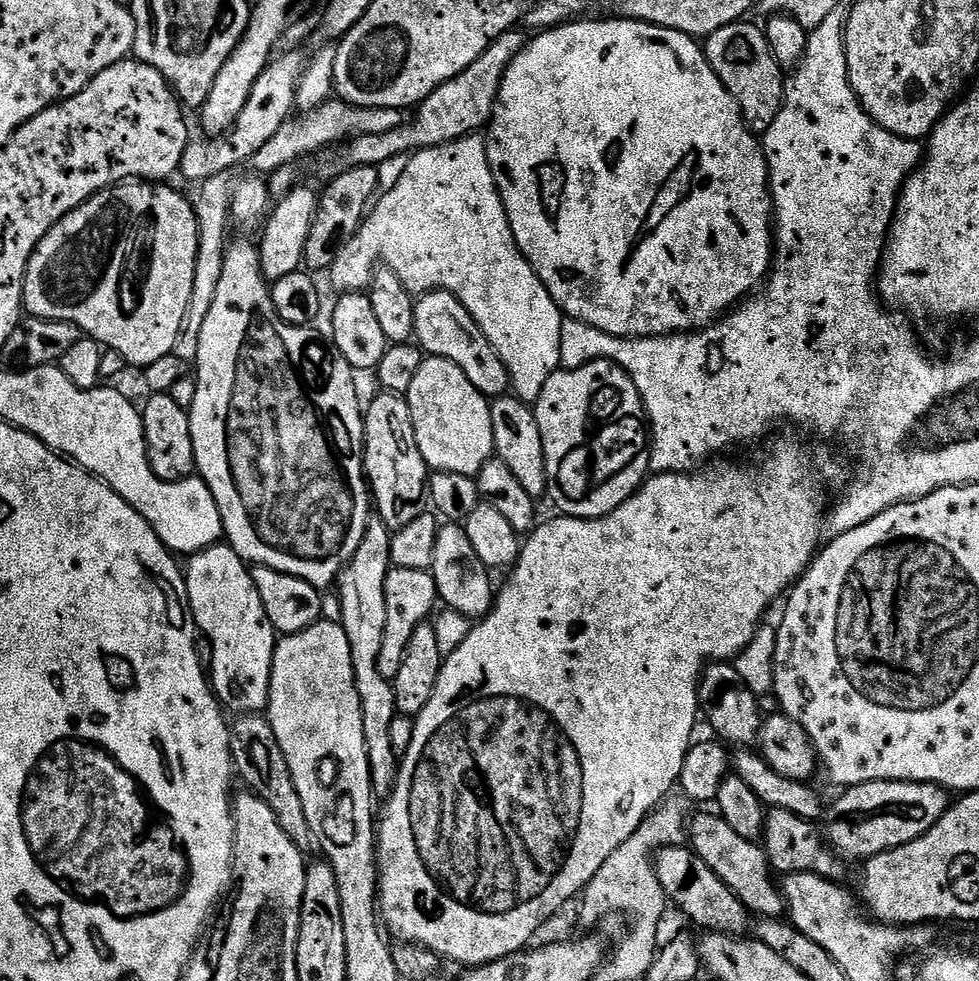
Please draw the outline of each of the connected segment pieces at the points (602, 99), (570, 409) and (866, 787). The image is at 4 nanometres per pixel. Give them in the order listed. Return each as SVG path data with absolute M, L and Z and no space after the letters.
M580 18L580 19L577 19L577 20L576 20L576 21L575 21L575 22L565 22L565 23L563 23L563 24L561 24L561 25L559 25L559 26L557 26L557 27L555 27L555 28L549 28L549 29L547 29L547 30L544 30L544 31L541 31L541 32L540 32L540 33L539 33L539 34L536 34L536 35L533 35L533 36L536 36L536 37L534 37L534 38L533 38L533 40L532 40L532 37L531 37L531 39L529 39L529 40L528 40L528 41L527 41L527 43L525 43L525 45L524 45L524 48L523 48L523 49L522 49L522 51L520 51L520 52L519 52L519 53L518 53L518 55L516 55L516 57L515 57L515 58L513 58L513 59L512 59L512 61L511 61L511 62L510 62L510 66L509 66L509 67L508 67L508 69L507 69L507 70L506 70L506 74L505 74L505 75L504 75L504 77L503 77L503 78L502 78L502 82L501 82L501 83L500 83L500 89L499 89L499 90L498 90L498 98L497 98L497 99L496 99L496 105L495 105L495 106L494 106L494 110L493 110L493 111L492 111L492 118L491 118L491 120L489 120L489 121L488 121L488 123L487 123L487 125L486 125L486 154L487 154L487 155L488 155L488 161L489 161L489 162L490 162L490 170L491 170L491 171L492 171L492 173L493 173L493 174L494 174L494 182L495 182L495 183L496 183L496 189L497 189L497 190L498 190L498 194L499 194L499 195L500 195L500 197L501 197L501 198L502 198L502 202L503 202L503 203L504 203L504 209L505 209L505 210L506 210L506 214L507 214L507 215L508 215L508 221L509 221L509 222L510 222L510 230L511 230L511 231L512 231L512 233L513 233L513 234L514 234L514 238L515 238L515 239L516 239L516 241L517 241L517 242L518 242L518 246L519 246L519 247L520 247L520 249L521 249L521 250L522 250L522 254L523 254L523 255L524 255L524 256L525 256L525 257L526 257L526 259L528 259L528 261L529 261L529 262L530 262L530 266L531 266L531 267L532 267L532 268L533 268L533 269L534 269L534 270L535 270L535 271L536 271L536 273L537 273L537 274L538 274L538 278L539 278L539 279L540 279L540 280L541 280L541 282L543 282L543 284L544 284L544 285L545 285L545 286L546 286L546 290L547 290L547 291L548 291L548 293L549 293L549 294L550 294L550 298L554 298L554 302L555 302L555 303L556 303L556 304L557 304L557 305L558 305L558 307L559 307L559 308L560 308L560 311L561 311L561 312L563 312L563 313L564 313L564 315L565 315L565 317L567 317L567 319L570 319L570 320L577 320L577 321L578 321L578 322L586 322L586 323L587 323L587 324L589 324L589 325L590 325L590 326L594 326L594 327L595 327L595 328L597 328L597 329L598 329L598 330L602 330L602 331L603 331L603 332L605 332L605 333L606 333L606 334L614 334L614 335L615 335L615 336L630 336L630 337L633 337L633 338L643 338L643 337L646 337L646 336L670 336L670 335L672 335L672 333L673 333L673 332L694 332L694 331L697 331L697 330L699 330L699 329L701 329L701 328L707 328L707 327L708 327L708 325L709 325L709 324L715 324L715 323L716 323L716 321L717 321L717 320L719 320L719 319L721 319L721 317L723 317L723 316L724 316L724 315L725 315L725 314L727 314L727 313L729 313L729 312L731 312L731 311L732 311L732 309L733 309L733 308L735 308L735 307L737 307L737 305L739 305L739 304L740 304L740 303L741 303L741 301L743 301L743 300L744 300L744 299L745 299L745 298L748 298L748 297L751 297L751 296L752 296L752 295L753 295L753 293L755 293L755 292L756 292L756 291L757 291L757 289L759 289L759 288L756 288L756 287L758 287L758 286L759 286L759 284L760 284L760 287L761 287L761 285L763 285L763 284L764 284L764 283L765 283L765 280L766 280L766 277L767 277L767 276L768 276L768 275L769 275L769 272L770 272L770 269L771 269L771 267L772 267L772 265L773 265L773 263L774 263L774 228L773 228L773 224L774 224L774 209L773 209L773 207L772 207L772 190L771 190L771 188L769 188L769 187L768 187L768 163L767 163L767 162L766 162L766 158L765 158L765 157L764 157L764 150L763 150L763 147L762 147L762 144L761 144L761 141L760 141L760 140L759 140L759 139L758 139L758 136L757 136L757 133L755 133L755 132L753 132L753 131L752 131L752 129L751 129L751 128L749 128L749 126L748 126L748 124L747 124L747 123L746 123L746 122L745 122L745 121L744 121L744 119L743 119L743 118L742 118L742 114L741 114L741 113L740 113L740 107L739 107L739 106L738 106L738 105L737 105L737 104L736 104L736 103L735 103L735 102L734 102L734 98L733 98L733 97L732 97L732 95L730 95L730 93L728 93L728 91L727 91L727 90L726 90L726 86L722 86L722 82L721 82L721 81L720 81L720 79L719 79L719 78L718 78L718 74L714 74L714 70L713 70L713 69L712 69L712 67L711 67L711 66L710 66L710 62L709 62L709 61L708 61L708 58L707 58L707 56L705 56L705 55L704 55L704 50L703 50L703 47L701 47L701 45L700 45L700 44L699 44L699 43L697 43L697 41L696 41L696 40L695 40L695 39L693 39L693 37L690 37L690 36L687 36L687 35L686 35L686 34L682 34L682 33L681 33L681 32L679 32L679 31L678 31L678 30L670 30L670 29L669 29L669 28L663 28L663 27L662 27L662 26L658 26L658 25L657 25L657 24L643 24L643 22L642 22L642 21L640 21L640 20L626 20L626 19L623 19L623 18L611 18L611 19L612 19L612 20L584 20L584 19L588 19L588 18Z
M595 360L586 366L578 366L577 368L561 367L554 374L550 374L550 378L546 378L546 386L542 386L542 394L536 399L534 411L538 422L538 430L542 434L542 450L546 458L546 478L548 479L546 496L547 499L552 499L560 507L559 511L563 515L582 518L583 520L597 520L599 516L610 514L615 508L622 506L622 502L630 499L649 475L650 425L648 414L644 410L644 403L632 379L612 361Z
M879 780L843 789L826 812L822 835L841 857L867 858L914 842L943 818L950 807L949 793L937 784Z

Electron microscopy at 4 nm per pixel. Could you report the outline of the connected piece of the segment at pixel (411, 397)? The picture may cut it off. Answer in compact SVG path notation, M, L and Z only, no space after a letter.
M437 356L424 359L422 366L418 366L418 374L414 374L414 382L410 382L406 399L418 450L422 450L429 469L474 478L484 463L493 459L496 447L489 397L483 396L454 362Z

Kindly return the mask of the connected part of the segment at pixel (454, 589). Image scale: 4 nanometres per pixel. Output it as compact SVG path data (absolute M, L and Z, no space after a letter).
M456 522L440 524L438 538L434 546L434 562L431 574L436 583L437 597L445 609L465 616L469 622L479 622L492 610L494 603L494 587L490 577L490 569L474 554L474 546L470 546L470 538L463 526Z

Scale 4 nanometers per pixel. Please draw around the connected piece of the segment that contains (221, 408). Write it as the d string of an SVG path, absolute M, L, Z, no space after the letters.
M236 240L227 245L224 253L224 261L222 262L222 278L218 278L218 290L214 290L214 302L210 302L210 314L206 314L206 318L202 322L202 330L198 334L198 350L194 357L196 363L196 374L194 373L194 381L196 384L196 393L192 402L191 409L188 414L190 422L190 430L192 431L192 441L194 442L194 454L196 455L195 471L198 473L199 479L206 482L206 486L210 490L210 494L214 494L214 502L218 502L218 510L220 517L224 523L223 535L226 537L227 543L237 552L245 562L252 566L262 568L273 568L282 574L290 574L302 578L306 582L310 582L316 588L327 590L328 587L337 583L340 571L347 566L350 558L354 556L358 550L358 546L364 537L364 531L370 519L370 489L367 479L364 475L364 412L362 411L362 400L356 397L356 380L354 369L346 362L346 358L342 358L342 354L327 339L324 340L316 333L317 329L312 326L301 326L299 324L287 324L284 319L274 310L274 302L272 301L272 293L270 291L269 281L264 279L260 272L260 250L255 243L252 244L248 240Z

